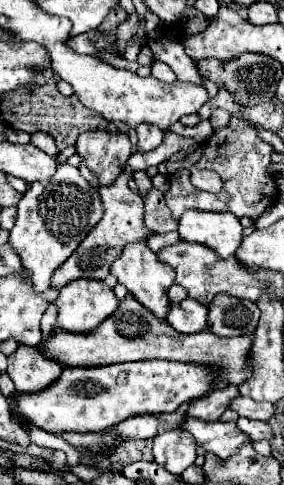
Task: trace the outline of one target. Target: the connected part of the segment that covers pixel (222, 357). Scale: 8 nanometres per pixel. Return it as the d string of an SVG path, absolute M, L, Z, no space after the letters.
M126 295L126 299L120 301L118 309L108 319L104 319L104 323L96 327L96 331L88 335L72 335L72 331L60 331L60 327L54 327L52 335L36 347L42 349L42 355L62 363L64 367L100 367L100 365L144 361L144 359L204 363L218 369L220 373L216 383L218 389L224 387L226 383L240 385L244 379L250 377L250 371L246 369L246 357L248 357L248 349L252 347L252 333L242 337L230 337L230 339L218 337L210 331L184 335L172 329L168 323L156 319L132 295Z

